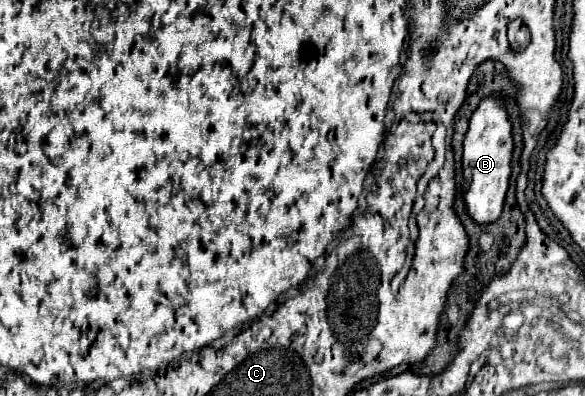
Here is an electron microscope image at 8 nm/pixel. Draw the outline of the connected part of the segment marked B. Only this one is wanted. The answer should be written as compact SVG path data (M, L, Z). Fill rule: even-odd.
M495 94L481 100L477 110L469 120L469 130L463 140L463 178L465 178L465 204L469 216L479 224L495 222L503 212L505 194L509 190L511 178L511 158L513 158L513 124L503 100Z

